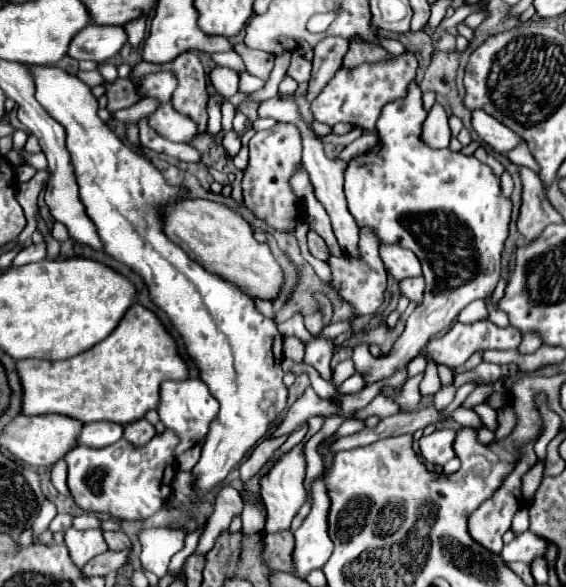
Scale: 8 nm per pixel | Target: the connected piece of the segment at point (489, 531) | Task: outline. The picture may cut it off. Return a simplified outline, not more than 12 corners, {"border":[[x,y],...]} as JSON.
{"border":[[533,443],[489,501],[469,515],[469,533],[493,553],[527,507],[521,481],[535,467]]}

